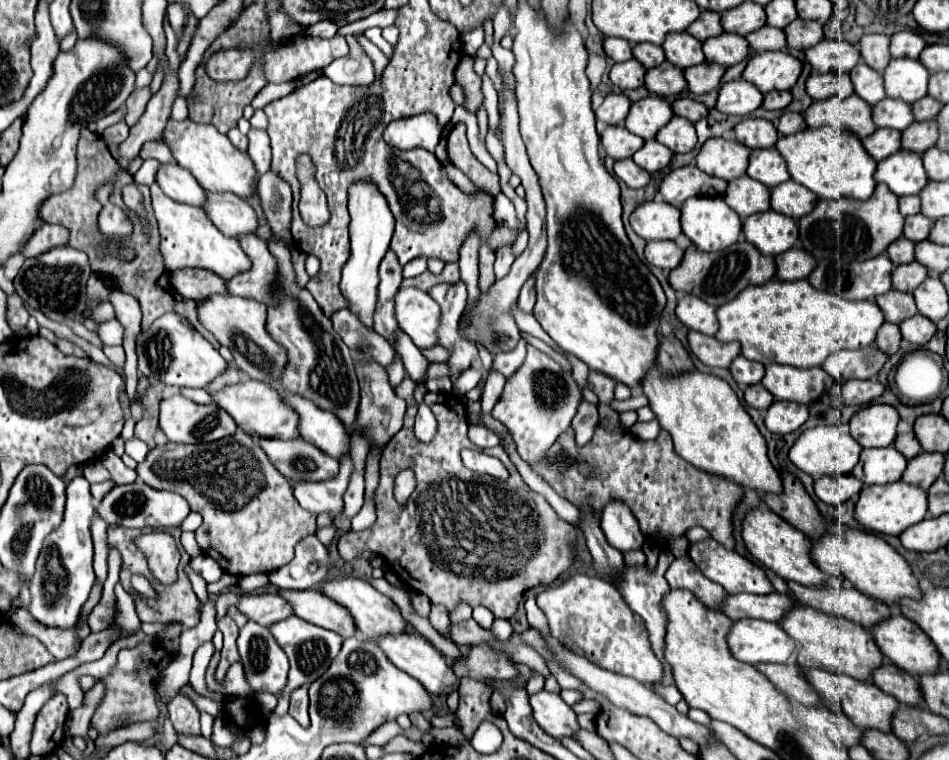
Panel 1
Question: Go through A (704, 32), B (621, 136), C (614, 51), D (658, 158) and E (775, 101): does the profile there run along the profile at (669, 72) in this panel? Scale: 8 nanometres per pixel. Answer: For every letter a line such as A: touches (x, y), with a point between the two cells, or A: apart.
A: apart
B: apart
C: apart
D: apart
E: apart

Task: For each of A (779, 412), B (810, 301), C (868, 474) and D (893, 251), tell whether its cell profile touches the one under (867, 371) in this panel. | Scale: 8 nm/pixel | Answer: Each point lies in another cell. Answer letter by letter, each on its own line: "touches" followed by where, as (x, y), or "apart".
A: apart
B: touches (847, 349)
C: apart
D: apart

